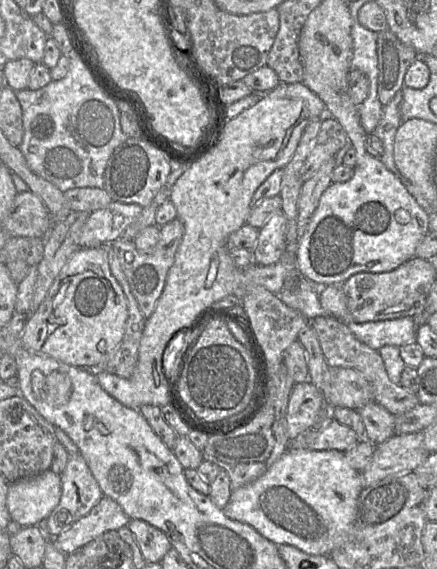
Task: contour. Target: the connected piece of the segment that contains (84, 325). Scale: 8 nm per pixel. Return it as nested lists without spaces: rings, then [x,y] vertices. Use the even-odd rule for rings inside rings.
[[[99,246],[78,249],[61,269],[45,299],[30,313],[20,340],[31,352],[48,355],[75,367],[100,369],[113,356],[122,341],[127,318],[127,300],[120,284],[111,273],[106,248]]]

